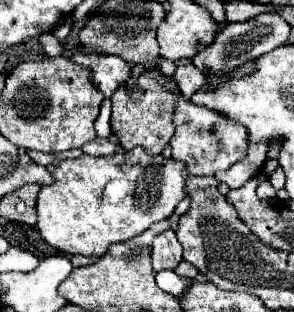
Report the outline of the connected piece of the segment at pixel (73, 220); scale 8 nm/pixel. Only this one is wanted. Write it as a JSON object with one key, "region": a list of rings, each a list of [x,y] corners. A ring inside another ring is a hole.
{"region":[[[141,146],[129,152],[117,152],[113,156],[79,156],[65,158],[57,164],[53,172],[53,184],[41,186],[37,196],[37,230],[43,240],[63,254],[83,254],[83,256],[103,256],[107,248],[115,242],[125,242],[151,224],[169,218],[175,206],[187,196],[185,180],[189,172],[183,162],[167,158],[163,154],[149,154]]]}

